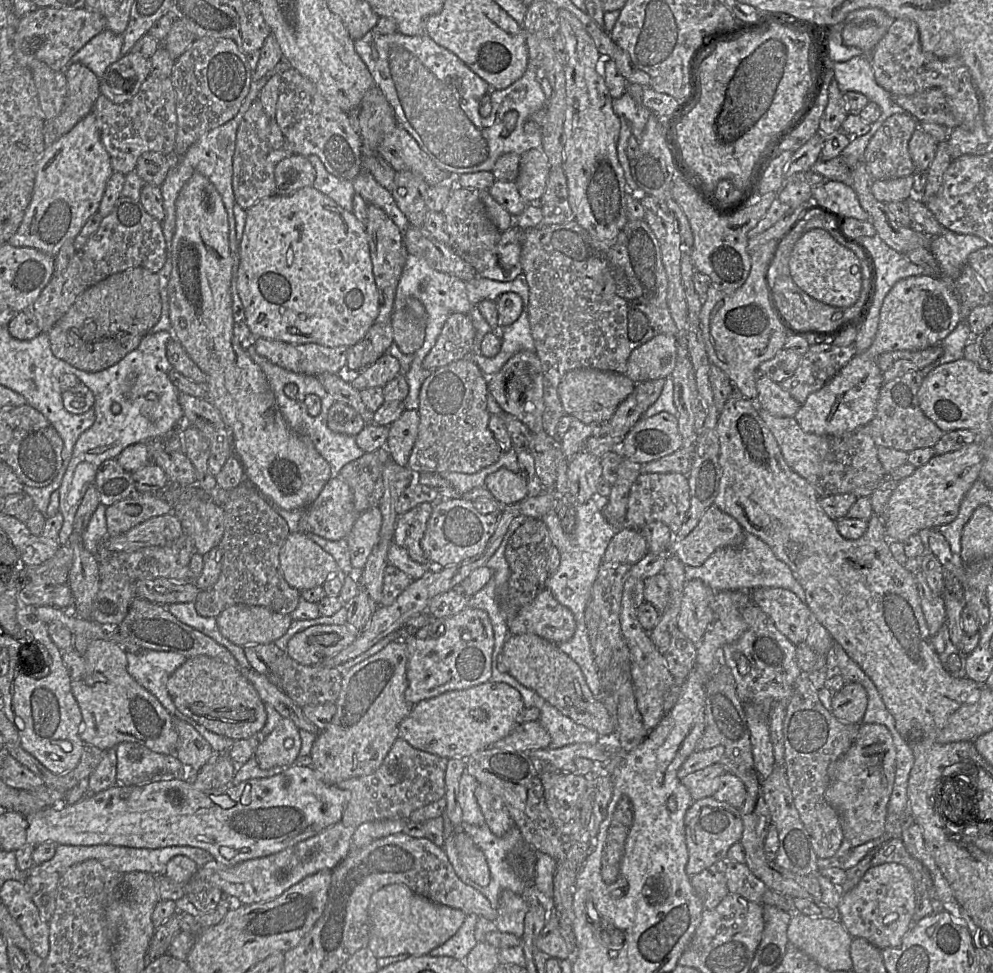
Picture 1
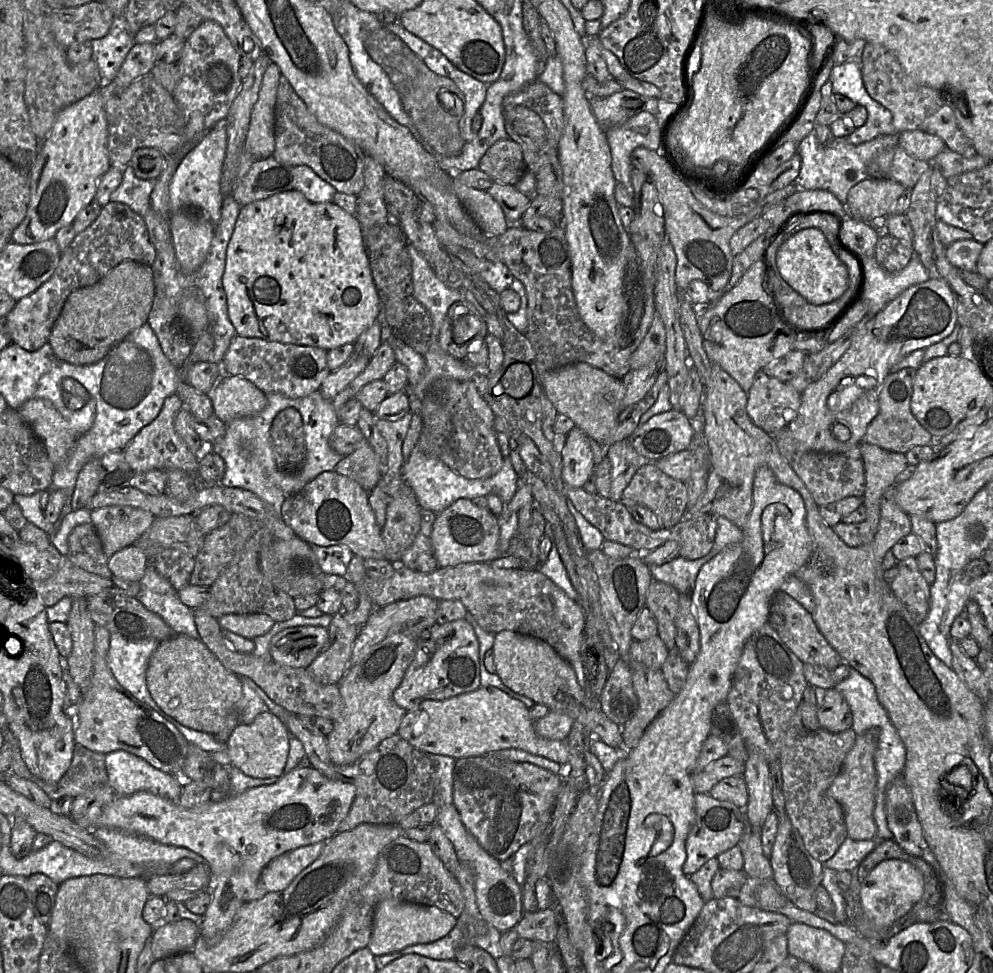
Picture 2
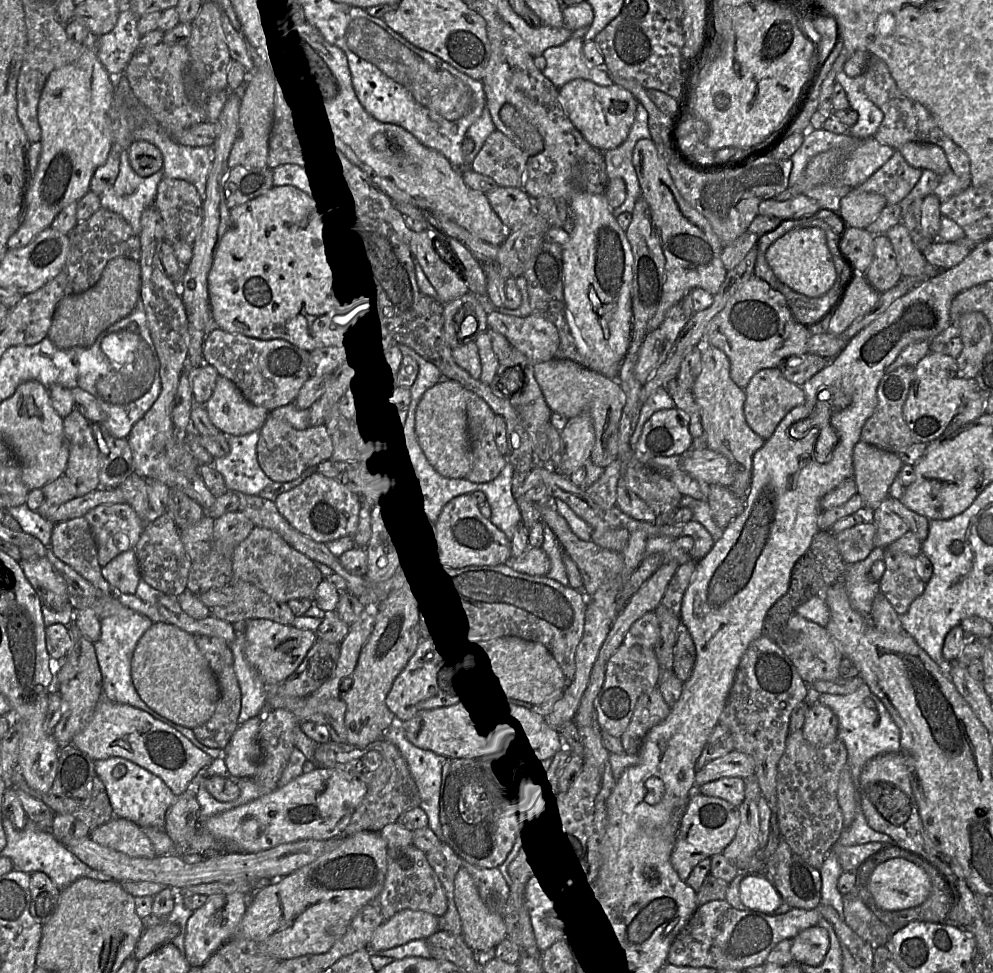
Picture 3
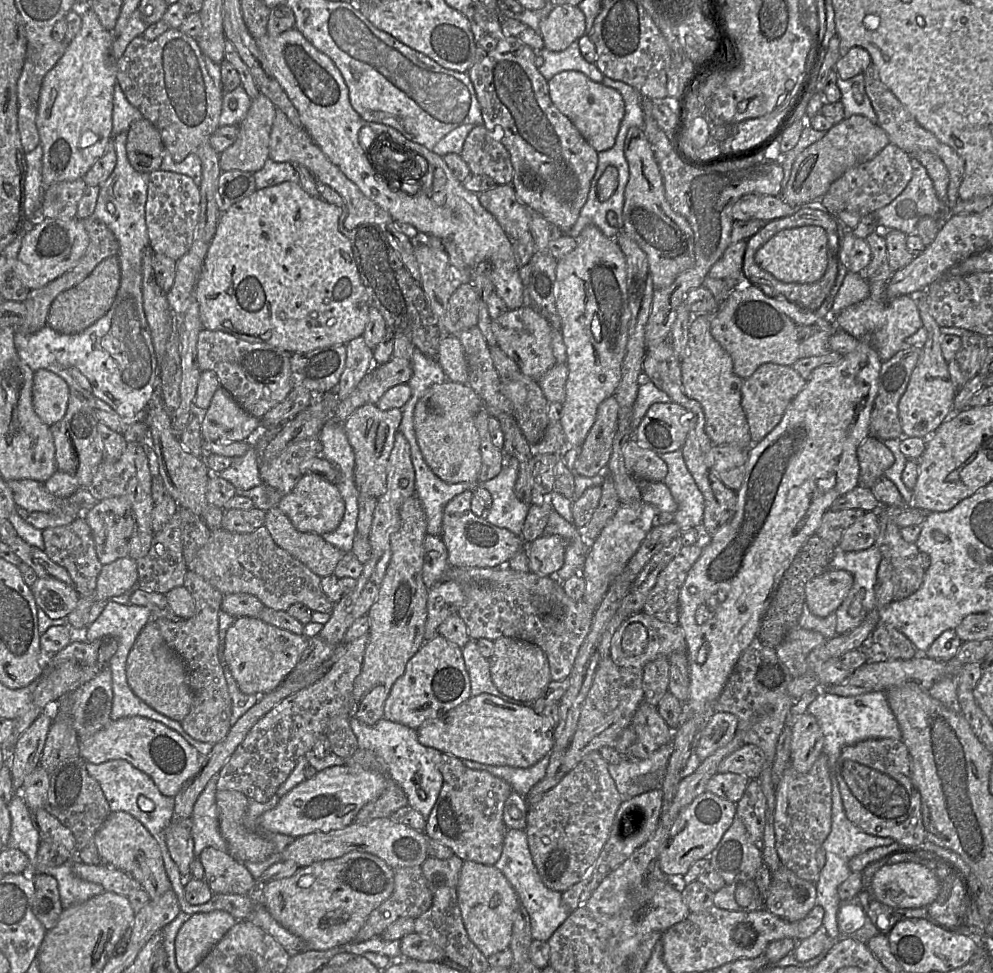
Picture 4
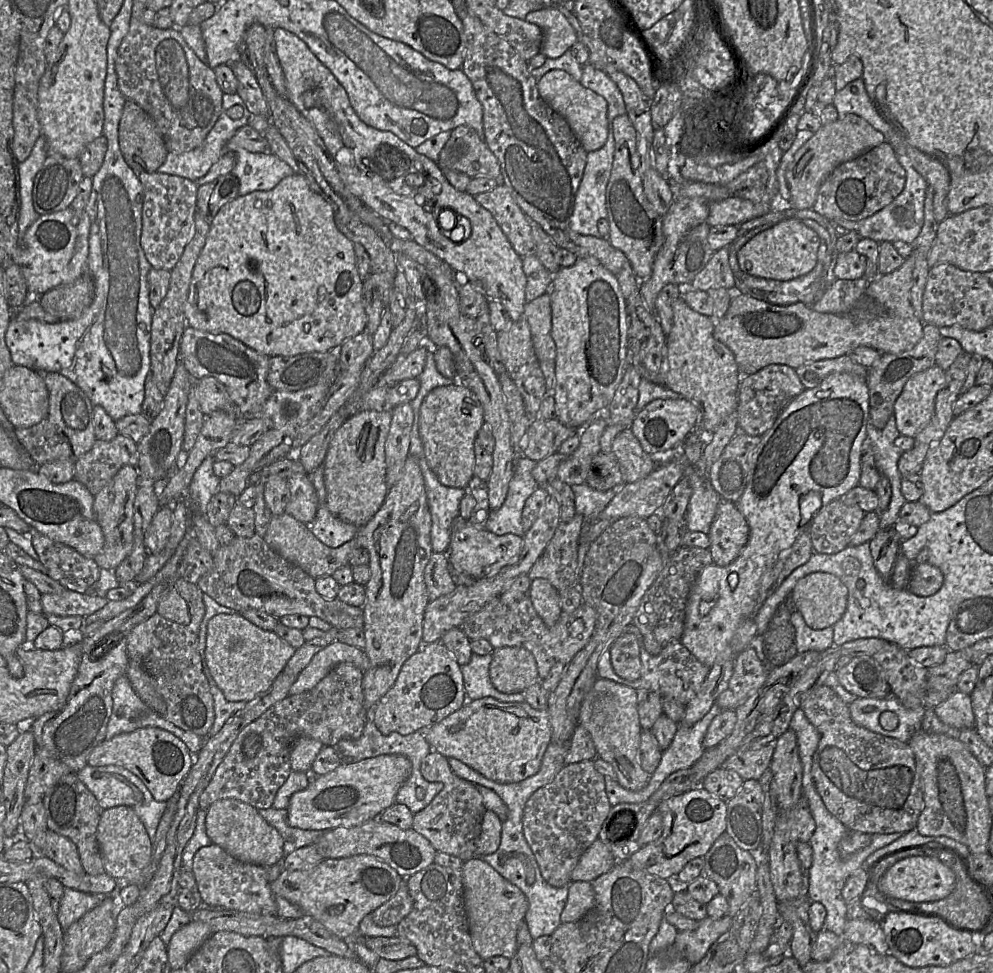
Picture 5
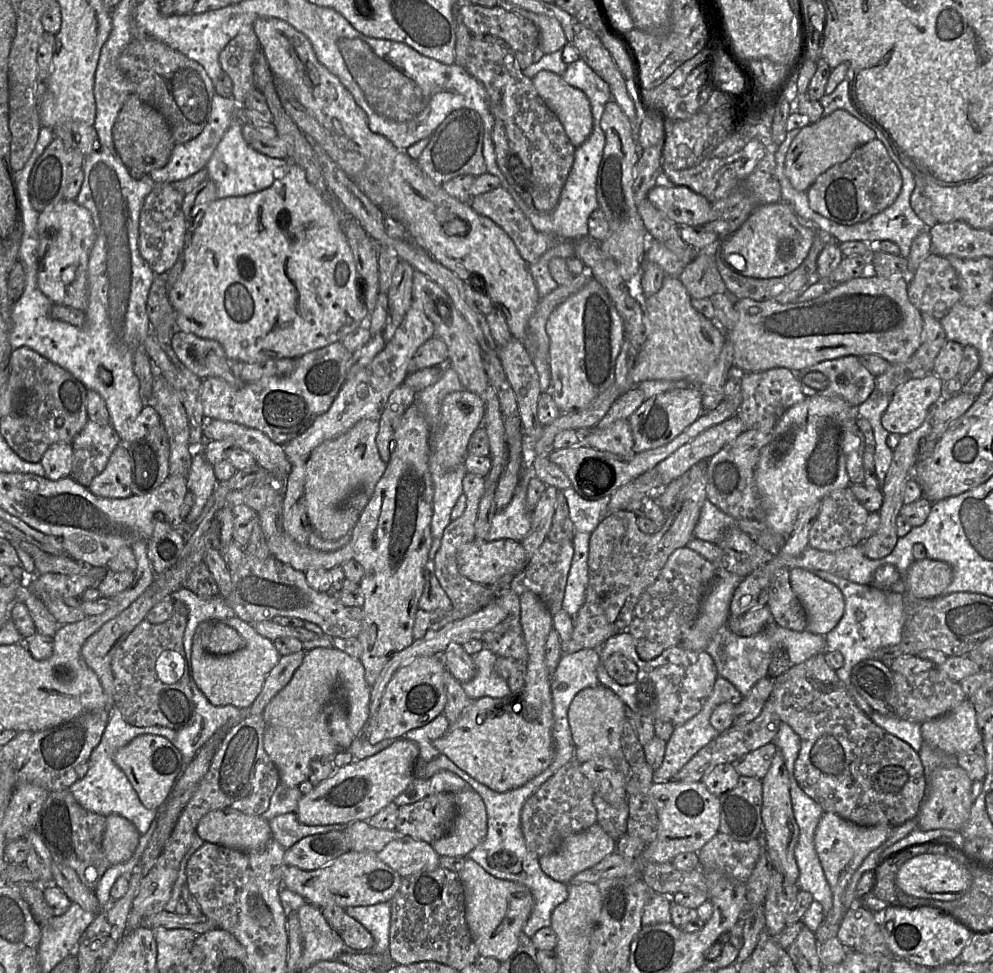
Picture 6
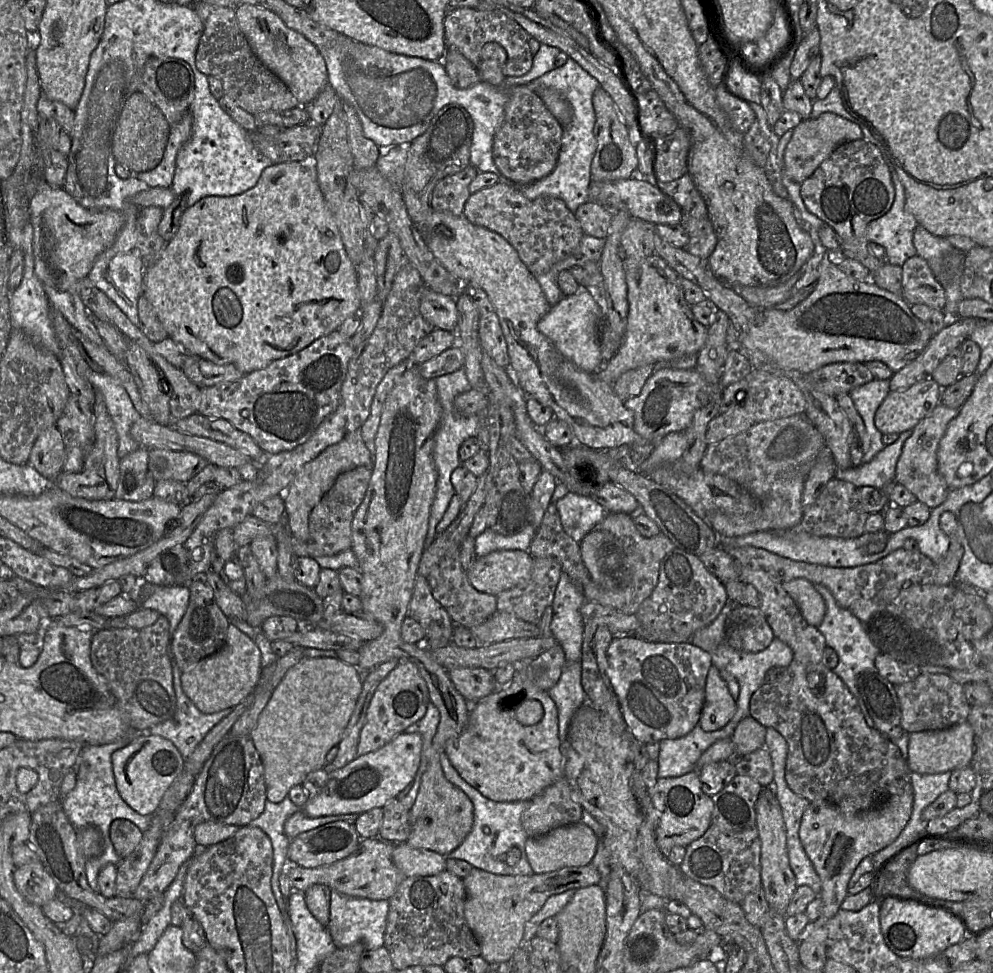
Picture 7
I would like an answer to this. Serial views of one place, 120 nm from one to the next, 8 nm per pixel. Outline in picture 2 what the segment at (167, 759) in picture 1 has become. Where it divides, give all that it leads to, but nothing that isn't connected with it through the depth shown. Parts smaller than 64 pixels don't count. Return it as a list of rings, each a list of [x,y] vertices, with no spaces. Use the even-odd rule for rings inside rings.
[[[116,750],[105,754],[105,766],[108,784],[112,787],[115,797],[128,796],[139,791],[147,791],[169,801],[177,802],[182,786],[175,775],[165,773],[146,760],[124,750]]]

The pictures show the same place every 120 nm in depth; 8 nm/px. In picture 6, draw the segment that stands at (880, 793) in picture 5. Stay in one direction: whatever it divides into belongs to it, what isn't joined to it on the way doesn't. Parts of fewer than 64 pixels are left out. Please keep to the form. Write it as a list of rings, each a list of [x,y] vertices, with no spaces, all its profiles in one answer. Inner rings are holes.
[[[825,652],[818,653],[801,664],[791,666],[788,671],[775,679],[773,690],[769,699],[772,699],[773,706],[781,720],[788,724],[800,738],[800,750],[794,765],[794,777],[800,788],[816,803],[824,812],[833,813],[842,819],[863,827],[874,827],[887,825],[892,828],[898,827],[905,822],[914,819],[925,800],[926,778],[925,771],[919,756],[909,744],[889,734],[881,727],[873,723],[870,718],[856,705],[849,695],[845,684],[838,678],[836,672],[827,663]]]

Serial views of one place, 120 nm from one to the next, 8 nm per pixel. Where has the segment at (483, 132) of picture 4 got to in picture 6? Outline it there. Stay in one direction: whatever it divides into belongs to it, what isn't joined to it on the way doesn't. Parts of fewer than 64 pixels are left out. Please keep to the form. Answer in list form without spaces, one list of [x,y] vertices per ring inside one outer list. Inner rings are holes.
[[[461,108],[449,113],[429,136],[429,142],[416,160],[420,168],[437,185],[460,176],[477,177],[487,172],[482,153],[483,126],[480,116],[472,109]]]

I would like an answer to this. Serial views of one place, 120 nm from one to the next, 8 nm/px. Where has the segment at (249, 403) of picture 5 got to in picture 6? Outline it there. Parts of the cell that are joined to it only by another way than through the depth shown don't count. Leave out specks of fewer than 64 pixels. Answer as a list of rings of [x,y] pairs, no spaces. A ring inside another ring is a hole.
[[[176,330],[169,345],[179,361],[200,379],[220,378],[235,388],[246,384],[233,374],[232,361],[217,341]]]

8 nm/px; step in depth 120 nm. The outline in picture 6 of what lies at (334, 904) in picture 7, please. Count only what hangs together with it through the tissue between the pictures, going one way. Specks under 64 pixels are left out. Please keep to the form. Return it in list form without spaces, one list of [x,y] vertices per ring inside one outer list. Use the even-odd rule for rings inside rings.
[[[382,902],[368,906],[353,906],[345,908],[348,916],[365,927],[374,939],[371,949],[357,949],[357,954],[389,953],[389,933],[391,920],[391,903]]]

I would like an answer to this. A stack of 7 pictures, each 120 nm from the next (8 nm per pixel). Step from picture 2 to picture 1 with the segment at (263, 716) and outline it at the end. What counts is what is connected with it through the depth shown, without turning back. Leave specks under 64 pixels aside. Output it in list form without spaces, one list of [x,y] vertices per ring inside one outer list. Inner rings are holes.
[[[283,718],[261,739],[254,758],[261,769],[287,768],[295,764],[300,748],[300,730],[291,720]]]

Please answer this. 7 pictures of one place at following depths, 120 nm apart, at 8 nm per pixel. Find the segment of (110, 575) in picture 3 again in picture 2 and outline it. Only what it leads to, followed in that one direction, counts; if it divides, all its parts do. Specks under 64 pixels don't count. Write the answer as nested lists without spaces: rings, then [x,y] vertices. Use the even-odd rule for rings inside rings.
[[[130,545],[111,556],[108,567],[114,577],[139,582],[149,565],[145,554],[137,546]]]

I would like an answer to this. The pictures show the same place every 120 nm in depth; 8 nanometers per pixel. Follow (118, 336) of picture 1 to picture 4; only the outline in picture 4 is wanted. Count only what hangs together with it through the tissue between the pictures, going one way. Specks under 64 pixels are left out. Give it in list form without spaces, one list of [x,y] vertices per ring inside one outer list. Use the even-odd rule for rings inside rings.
[[[117,256],[102,260],[83,281],[56,296],[49,307],[47,325],[62,334],[83,331],[107,313],[119,285],[120,265]]]

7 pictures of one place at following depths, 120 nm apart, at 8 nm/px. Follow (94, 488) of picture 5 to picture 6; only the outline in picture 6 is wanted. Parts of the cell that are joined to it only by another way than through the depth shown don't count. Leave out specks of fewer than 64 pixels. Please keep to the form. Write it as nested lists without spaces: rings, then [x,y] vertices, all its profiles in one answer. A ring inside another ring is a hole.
[[[88,420],[71,442],[73,459],[69,477],[87,488],[105,469],[112,452],[121,443],[111,424],[100,425]]]

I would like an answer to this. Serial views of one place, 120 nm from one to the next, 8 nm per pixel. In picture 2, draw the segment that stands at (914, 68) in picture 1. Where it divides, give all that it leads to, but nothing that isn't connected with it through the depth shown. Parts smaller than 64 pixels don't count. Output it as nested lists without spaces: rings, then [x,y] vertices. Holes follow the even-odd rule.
[[[867,43],[861,55],[861,74],[870,97],[891,112],[895,133],[919,130],[937,136],[948,149],[965,158],[976,155],[973,144],[958,125],[953,102],[948,101],[944,92],[914,81],[891,51],[881,45]]]

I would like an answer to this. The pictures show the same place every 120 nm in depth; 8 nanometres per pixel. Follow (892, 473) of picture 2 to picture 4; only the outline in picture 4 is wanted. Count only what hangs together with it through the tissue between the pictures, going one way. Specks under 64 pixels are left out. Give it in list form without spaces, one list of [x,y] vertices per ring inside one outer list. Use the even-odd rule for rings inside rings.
[[[868,436],[857,448],[859,462],[859,484],[871,489],[890,468],[895,457],[883,441]]]

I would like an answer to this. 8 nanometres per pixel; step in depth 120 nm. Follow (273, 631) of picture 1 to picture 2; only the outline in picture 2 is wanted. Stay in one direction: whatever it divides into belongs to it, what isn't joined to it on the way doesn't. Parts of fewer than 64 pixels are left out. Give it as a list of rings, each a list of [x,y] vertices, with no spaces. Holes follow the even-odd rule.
[[[226,614],[218,619],[222,629],[252,640],[267,634],[275,623],[266,614]]]

